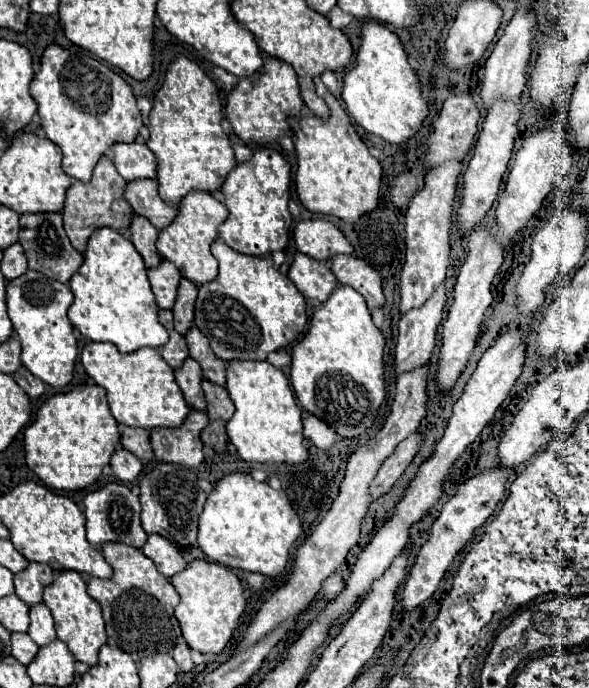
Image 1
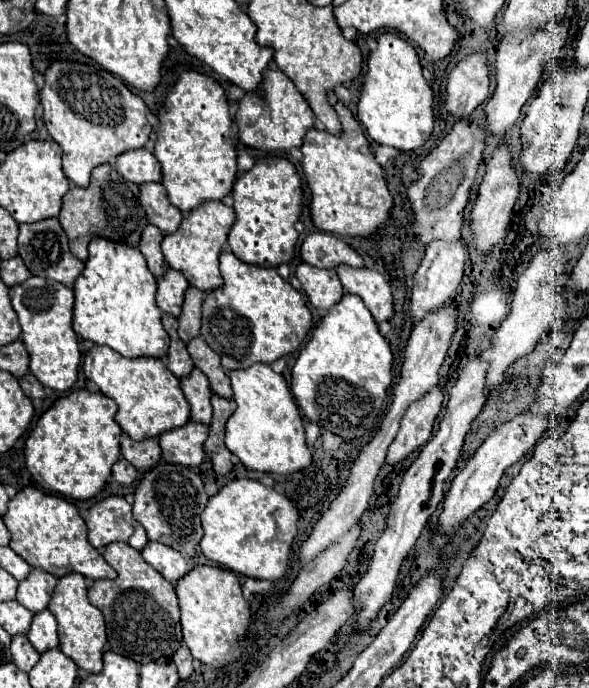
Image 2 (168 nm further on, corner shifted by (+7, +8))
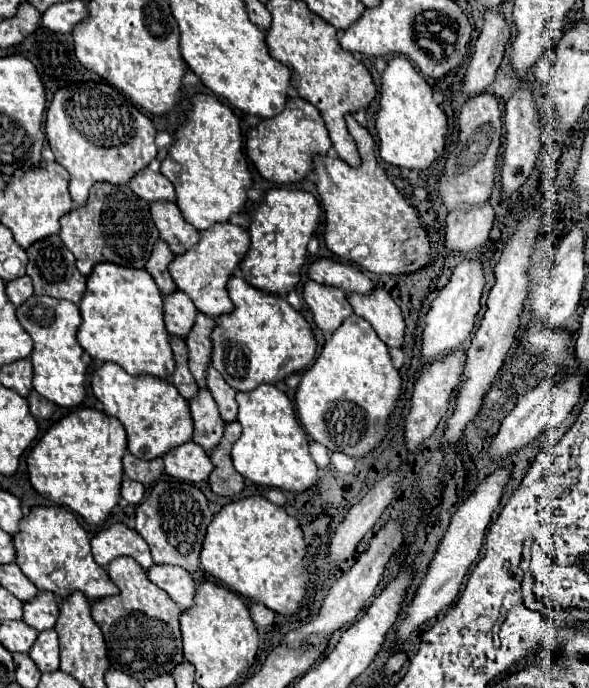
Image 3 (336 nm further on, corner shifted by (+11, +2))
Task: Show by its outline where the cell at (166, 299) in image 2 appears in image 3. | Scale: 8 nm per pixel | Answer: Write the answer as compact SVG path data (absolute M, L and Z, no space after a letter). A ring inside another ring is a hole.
M174 290L172 294L164 296L164 322L170 334L184 338L192 328L194 314L196 306L184 292Z

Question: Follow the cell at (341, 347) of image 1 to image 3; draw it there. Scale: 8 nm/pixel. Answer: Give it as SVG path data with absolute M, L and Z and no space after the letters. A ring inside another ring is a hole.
M350 314L326 340L314 364L302 372L296 388L298 418L308 436L328 450L364 456L374 450L386 432L386 418L394 408L402 378L394 368L388 346L364 318Z

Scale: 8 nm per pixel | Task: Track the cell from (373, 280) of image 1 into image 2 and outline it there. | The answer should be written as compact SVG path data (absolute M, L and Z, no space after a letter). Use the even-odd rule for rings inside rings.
M338 266L336 268L340 282L348 294L360 296L366 308L372 312L376 322L388 322L394 316L394 298L390 284L384 280L382 274L368 268L350 268Z

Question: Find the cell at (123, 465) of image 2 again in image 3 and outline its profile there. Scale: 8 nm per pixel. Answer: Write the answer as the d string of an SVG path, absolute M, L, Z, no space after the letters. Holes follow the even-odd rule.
M124 478L124 480L122 480L120 494L122 494L122 498L124 498L128 504L140 504L140 500L142 500L144 494L146 494L146 488L144 488L144 484L140 484L140 482L136 482L136 480Z

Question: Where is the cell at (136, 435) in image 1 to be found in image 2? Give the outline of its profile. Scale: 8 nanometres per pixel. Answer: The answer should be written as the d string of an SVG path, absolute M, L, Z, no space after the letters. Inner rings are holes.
M122 436L122 456L126 460L130 460L130 464L140 470L140 472L148 472L152 470L152 466L158 464L158 460L162 458L162 450L156 438L148 438L144 442L136 442L130 436Z

